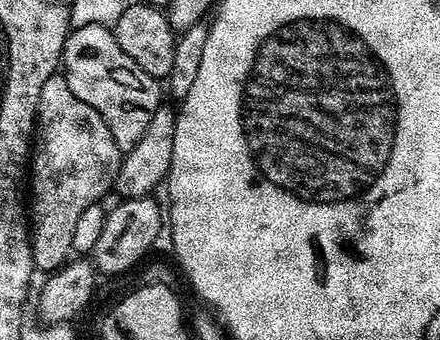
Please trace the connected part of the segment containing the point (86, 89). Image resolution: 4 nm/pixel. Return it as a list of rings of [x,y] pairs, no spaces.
[[[86,24],[68,31],[62,73],[70,84],[70,92],[74,92],[78,100],[90,104],[90,108],[106,120],[106,128],[110,128],[110,136],[114,136],[114,144],[118,144],[122,152],[134,148],[134,144],[142,140],[142,132],[146,132],[150,120],[154,120],[154,112],[162,105],[161,83],[142,72],[142,68],[118,48],[115,33],[106,26]]]

